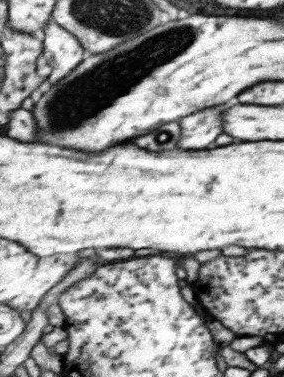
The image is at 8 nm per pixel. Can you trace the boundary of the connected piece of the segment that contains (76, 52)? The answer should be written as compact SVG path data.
M53 20L41 35L44 55L48 65L53 69L48 81L53 85L74 73L84 60L86 53L72 31L65 30L60 23Z

